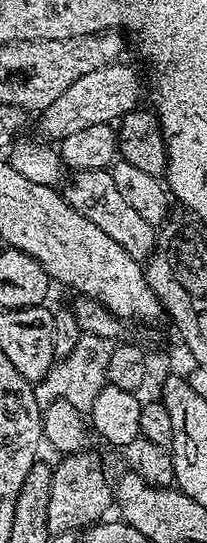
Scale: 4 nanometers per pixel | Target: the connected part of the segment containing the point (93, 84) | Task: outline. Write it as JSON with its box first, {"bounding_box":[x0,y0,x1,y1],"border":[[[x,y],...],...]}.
{"bounding_box":[39,62,141,141],"border":[[[118,62],[104,64],[99,70],[91,70],[91,74],[83,74],[76,82],[71,82],[51,106],[47,106],[39,114],[41,132],[50,136],[50,141],[60,141],[62,136],[75,134],[75,130],[83,130],[87,126],[113,124],[127,112],[138,111],[141,100],[141,76],[129,64]]]}

